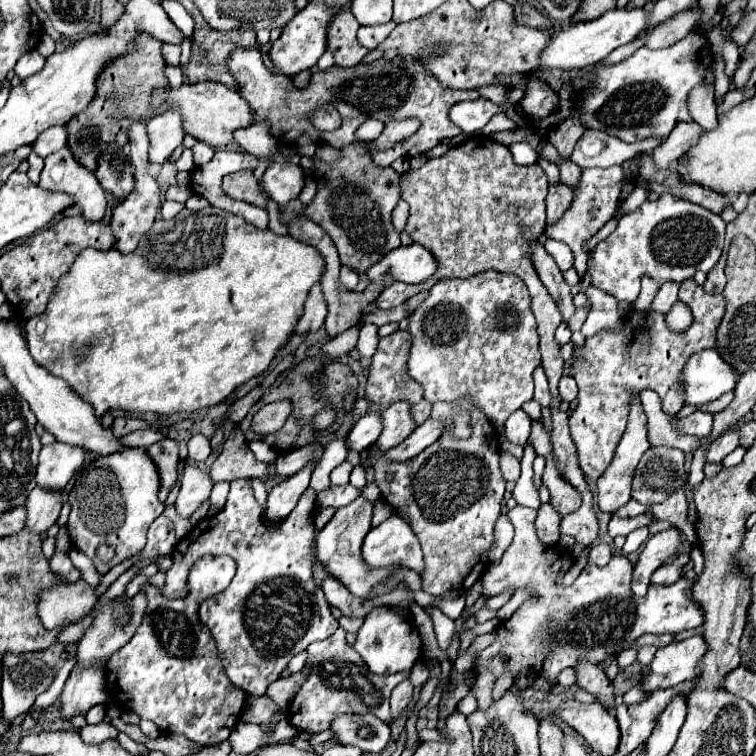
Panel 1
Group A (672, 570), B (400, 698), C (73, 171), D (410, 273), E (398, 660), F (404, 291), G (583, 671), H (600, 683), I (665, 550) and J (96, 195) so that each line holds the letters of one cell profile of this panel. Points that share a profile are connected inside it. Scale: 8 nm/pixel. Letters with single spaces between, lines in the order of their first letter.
A
B
C J
D
E
F
G H
I

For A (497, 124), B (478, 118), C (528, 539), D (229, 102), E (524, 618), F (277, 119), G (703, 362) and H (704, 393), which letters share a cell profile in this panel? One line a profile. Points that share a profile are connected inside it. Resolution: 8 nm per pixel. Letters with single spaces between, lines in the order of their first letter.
A
B
C E
D
F
G H

